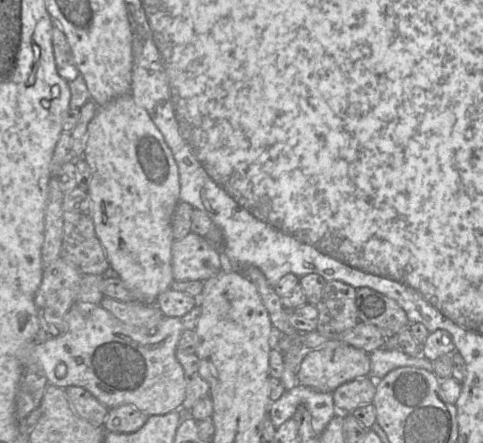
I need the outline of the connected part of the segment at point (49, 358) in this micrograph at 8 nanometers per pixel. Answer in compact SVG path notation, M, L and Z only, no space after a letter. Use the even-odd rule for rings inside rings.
M77 301L67 312L64 319L67 324L67 330L65 333L53 337L47 341L35 343L27 351L26 365L36 365L37 367L41 368L48 380L49 385L55 385L57 387L64 387L64 388L69 386L83 387L84 389L89 391L92 395L94 395L108 409L118 407L121 405L131 404L148 415L163 415L175 410L180 410L182 408L186 396L186 380L183 367L176 358L176 351L177 348L179 347L180 337L183 331L186 330L182 323L181 318L165 316L165 318L160 322L160 324L155 329L151 331L139 330L134 326L123 323L109 311L102 308L100 304ZM59 363L65 363L67 367L67 373L63 378L57 378L57 376L55 375L55 368Z

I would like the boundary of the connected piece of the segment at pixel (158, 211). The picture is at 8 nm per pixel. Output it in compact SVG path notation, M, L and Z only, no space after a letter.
M126 95L118 97L109 103L96 108L96 114L89 125L88 134L85 139L83 158L91 170L91 181L87 193L91 201L91 213L95 226L95 232L105 250L106 257L110 264L110 270L111 272L114 272L124 283L126 288L134 296L135 300L145 302L147 304L155 304L159 295L171 288L172 283L174 282L172 270L172 245L174 242L172 217L177 204L181 200L178 166L172 152L165 142L161 132L153 123L148 112L144 108L137 105L131 95Z

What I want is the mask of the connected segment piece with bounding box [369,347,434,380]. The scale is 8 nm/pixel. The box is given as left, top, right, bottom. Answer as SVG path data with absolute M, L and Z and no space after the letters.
M381 347L370 354L370 377L380 380L391 370L403 367L414 366L433 372L433 362L426 357L412 357L402 352L397 347Z

